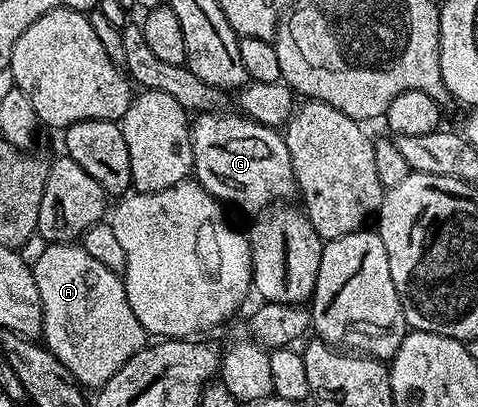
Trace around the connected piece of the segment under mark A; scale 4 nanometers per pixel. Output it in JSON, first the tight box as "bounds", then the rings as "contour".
{"bounds":[33,242,149,388],"contour":[[[52,242],[42,247],[39,259],[33,262],[37,292],[41,292],[43,305],[42,341],[48,350],[65,364],[68,372],[75,377],[80,387],[95,386],[101,388],[137,351],[148,345],[149,335],[144,330],[141,320],[133,316],[133,308],[129,308],[127,290],[123,286],[120,275],[115,274],[105,264],[93,260],[82,245],[65,242]]]}

